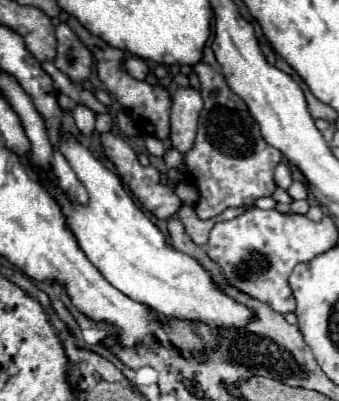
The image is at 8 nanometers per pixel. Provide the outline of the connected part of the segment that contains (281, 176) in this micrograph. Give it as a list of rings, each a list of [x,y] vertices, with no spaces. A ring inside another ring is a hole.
[[[279,164],[277,166],[277,170],[275,170],[275,182],[277,182],[277,186],[281,186],[285,190],[291,186],[293,176],[291,176],[291,168],[287,164]]]

